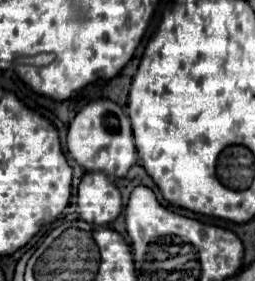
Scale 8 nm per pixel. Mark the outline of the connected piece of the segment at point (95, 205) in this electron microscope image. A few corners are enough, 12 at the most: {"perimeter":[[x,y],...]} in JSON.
{"perimeter":[[99,171],[79,183],[79,217],[109,225],[121,193]]}

